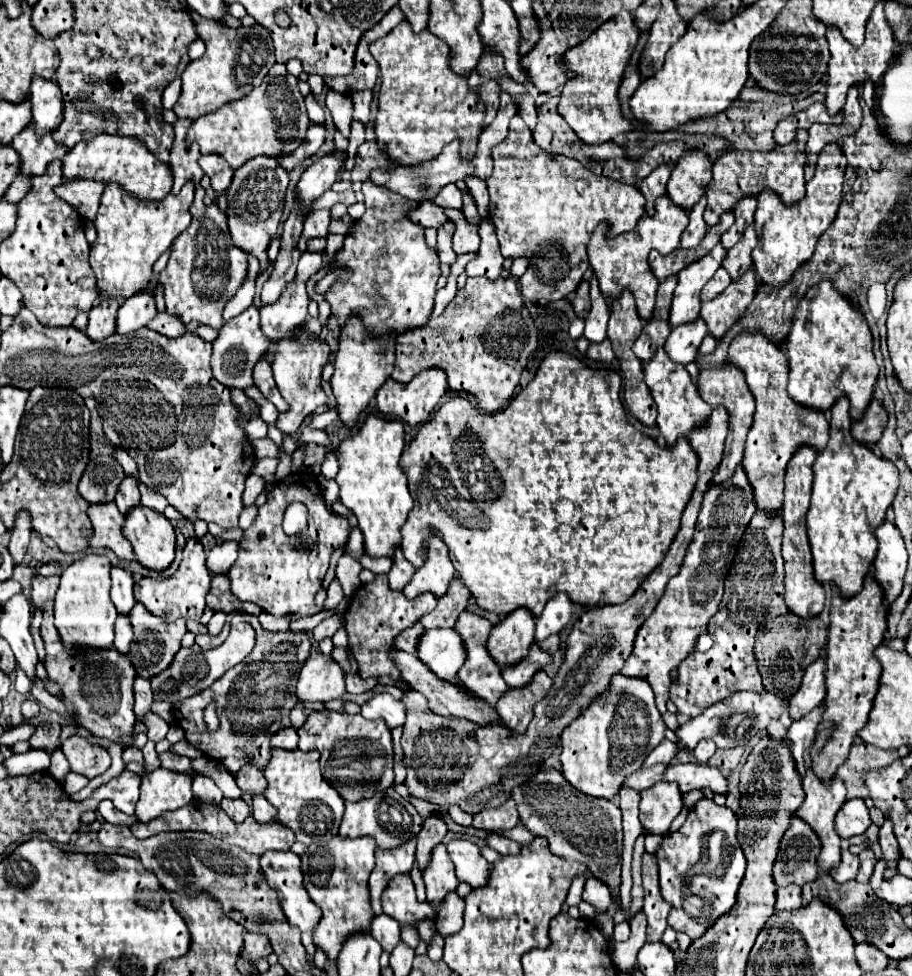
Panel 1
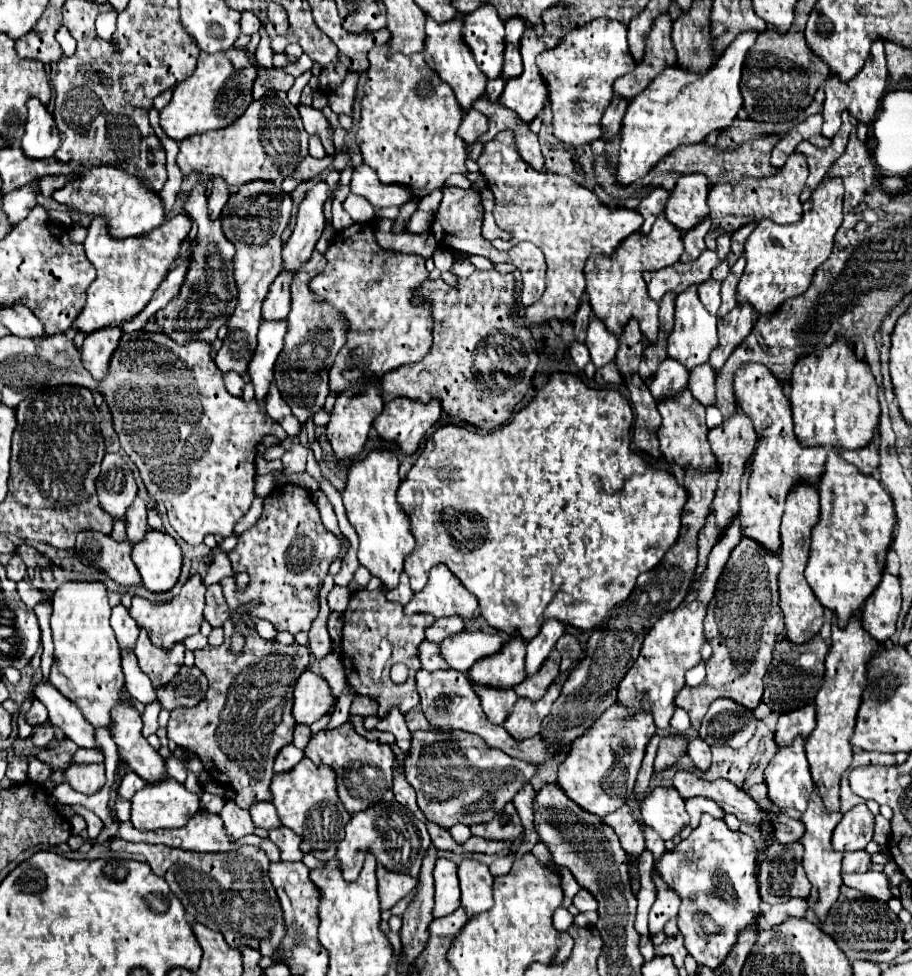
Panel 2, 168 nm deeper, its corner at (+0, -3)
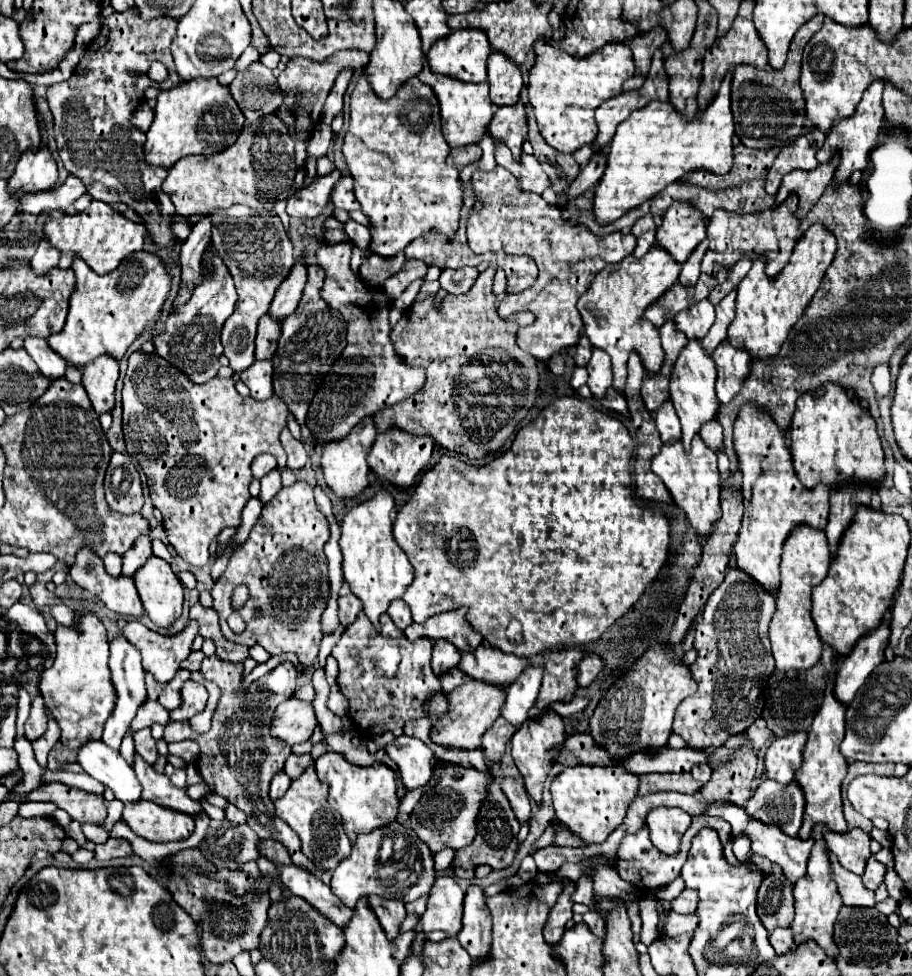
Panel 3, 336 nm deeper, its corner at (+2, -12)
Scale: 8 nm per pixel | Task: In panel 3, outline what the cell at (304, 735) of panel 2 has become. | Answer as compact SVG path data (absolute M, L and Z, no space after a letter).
M292 753L292 755L286 759L284 773L286 773L290 779L298 779L310 763L312 763L312 757L310 757L310 755L294 755L294 753Z

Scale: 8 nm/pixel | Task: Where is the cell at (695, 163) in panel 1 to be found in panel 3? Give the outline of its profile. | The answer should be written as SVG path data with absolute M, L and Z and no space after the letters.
M672 205L662 217L656 243L666 249L676 263L684 263L688 255L706 239L706 223L690 205Z

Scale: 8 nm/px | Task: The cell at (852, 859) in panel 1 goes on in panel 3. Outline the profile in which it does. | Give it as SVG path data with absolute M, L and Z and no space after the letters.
M874 857L868 859L868 865L866 865L866 871L862 875L862 881L864 885L870 889L870 891L876 891L882 883L884 883L884 875L886 875L886 867L882 863L878 863Z

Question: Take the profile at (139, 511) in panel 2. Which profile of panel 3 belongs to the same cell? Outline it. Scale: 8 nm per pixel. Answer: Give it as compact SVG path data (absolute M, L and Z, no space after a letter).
M138 537L136 543L132 545L132 549L128 549L128 553L124 553L124 565L122 565L122 575L124 577L134 577L134 573L148 561L148 557L152 557L152 543L150 537Z

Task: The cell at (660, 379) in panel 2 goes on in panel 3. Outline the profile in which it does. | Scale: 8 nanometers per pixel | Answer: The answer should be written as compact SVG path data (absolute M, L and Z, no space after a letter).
M664 403L656 415L654 415L654 421L656 421L656 427L660 431L660 439L664 445L672 443L672 441L678 441L680 439L680 421L672 409L672 403Z

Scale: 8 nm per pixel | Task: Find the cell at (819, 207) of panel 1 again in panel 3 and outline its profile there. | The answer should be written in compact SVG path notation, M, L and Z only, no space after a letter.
M812 225L806 235L796 243L790 263L784 267L776 281L764 277L764 257L752 263L750 273L738 285L736 319L728 327L728 343L750 353L752 359L776 357L796 321L804 315L812 297L820 289L822 277L830 267L836 253L836 237L822 225Z

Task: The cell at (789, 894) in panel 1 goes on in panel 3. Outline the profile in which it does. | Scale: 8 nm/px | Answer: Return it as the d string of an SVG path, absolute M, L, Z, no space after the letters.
M774 929L772 935L770 935L770 943L776 951L776 955L784 955L784 953L790 953L792 947L794 947L794 941L792 941L792 931L790 929Z

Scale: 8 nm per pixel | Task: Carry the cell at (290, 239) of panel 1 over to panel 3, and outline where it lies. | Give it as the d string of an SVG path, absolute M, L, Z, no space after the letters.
M264 315L258 323L258 335L256 335L256 359L264 361L270 359L276 351L276 343L278 343L278 335L280 335L280 325L278 321L274 321L272 317Z

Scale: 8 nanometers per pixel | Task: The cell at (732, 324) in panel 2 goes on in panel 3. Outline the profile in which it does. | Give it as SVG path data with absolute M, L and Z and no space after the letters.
M722 341L712 353L712 359L718 369L718 379L716 379L718 401L726 405L740 393L750 371L750 357L748 353L740 353L738 349L732 349L728 341Z

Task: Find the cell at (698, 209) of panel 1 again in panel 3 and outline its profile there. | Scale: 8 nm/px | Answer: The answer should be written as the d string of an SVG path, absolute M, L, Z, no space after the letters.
M702 241L696 247L696 251L692 251L692 257L688 257L688 261L682 265L680 279L678 279L680 285L684 285L684 287L694 287L696 285L696 281L700 277L700 261L702 261L706 249L708 249L708 241Z

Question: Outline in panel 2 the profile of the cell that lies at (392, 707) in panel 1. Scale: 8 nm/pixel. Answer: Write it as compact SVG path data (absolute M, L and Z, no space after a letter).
M394 706L384 718L380 718L380 722L376 724L376 728L378 728L378 730L388 730L388 732L392 732L394 738L396 738L396 746L408 754L412 734L410 734L410 730L408 730L408 726L406 726L406 716L400 712L400 708Z

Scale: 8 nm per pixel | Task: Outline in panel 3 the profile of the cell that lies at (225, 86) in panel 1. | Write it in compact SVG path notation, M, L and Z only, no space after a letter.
M190 81L184 85L176 85L174 89L160 91L158 95L158 107L154 109L154 121L146 133L148 139L144 143L144 161L154 167L170 169L178 159L188 157L188 155L220 153L236 143L244 125L246 125L244 115L240 113L236 101L232 101L228 87L222 87L218 81Z

